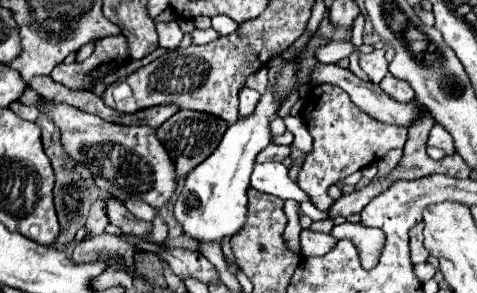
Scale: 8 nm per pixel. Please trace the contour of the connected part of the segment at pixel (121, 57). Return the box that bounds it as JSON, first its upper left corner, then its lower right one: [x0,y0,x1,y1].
[50,34,128,88]

